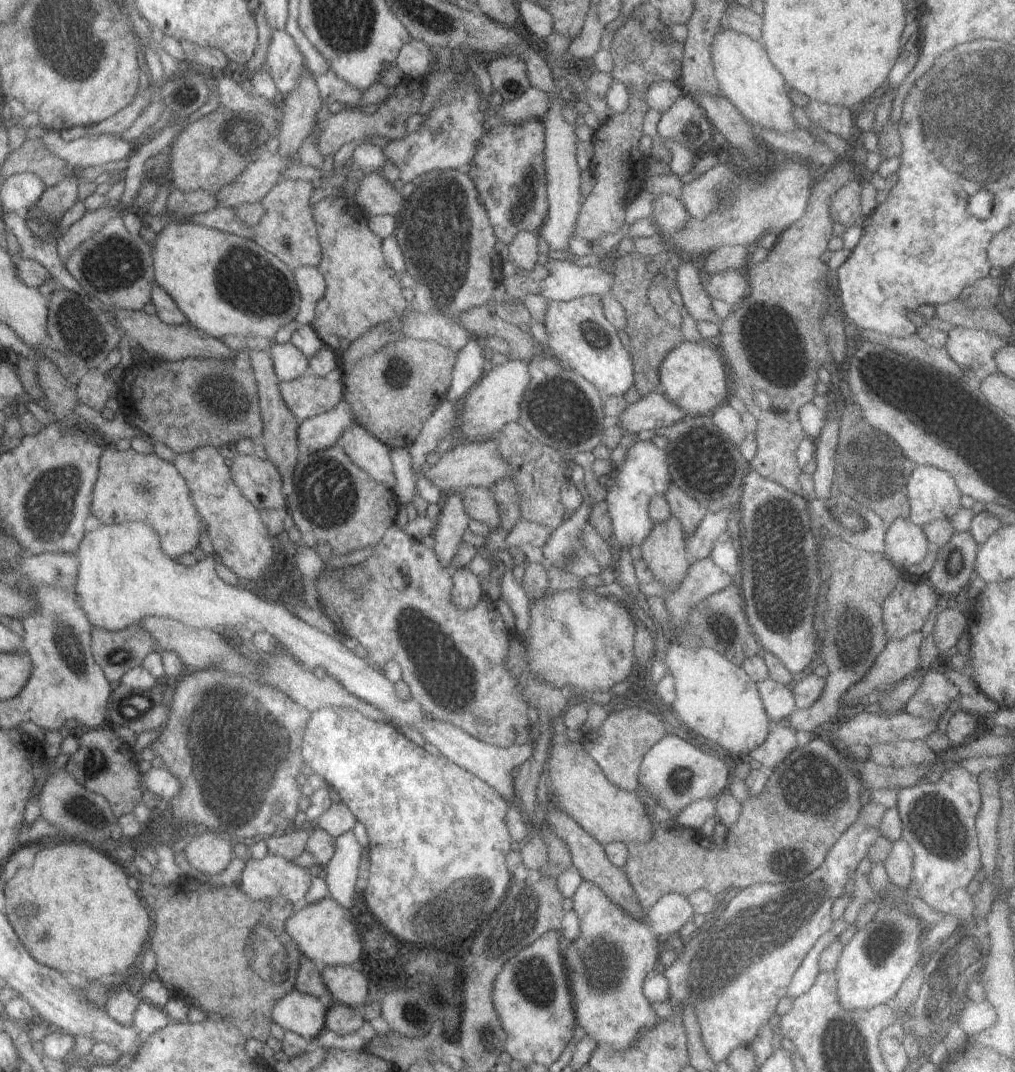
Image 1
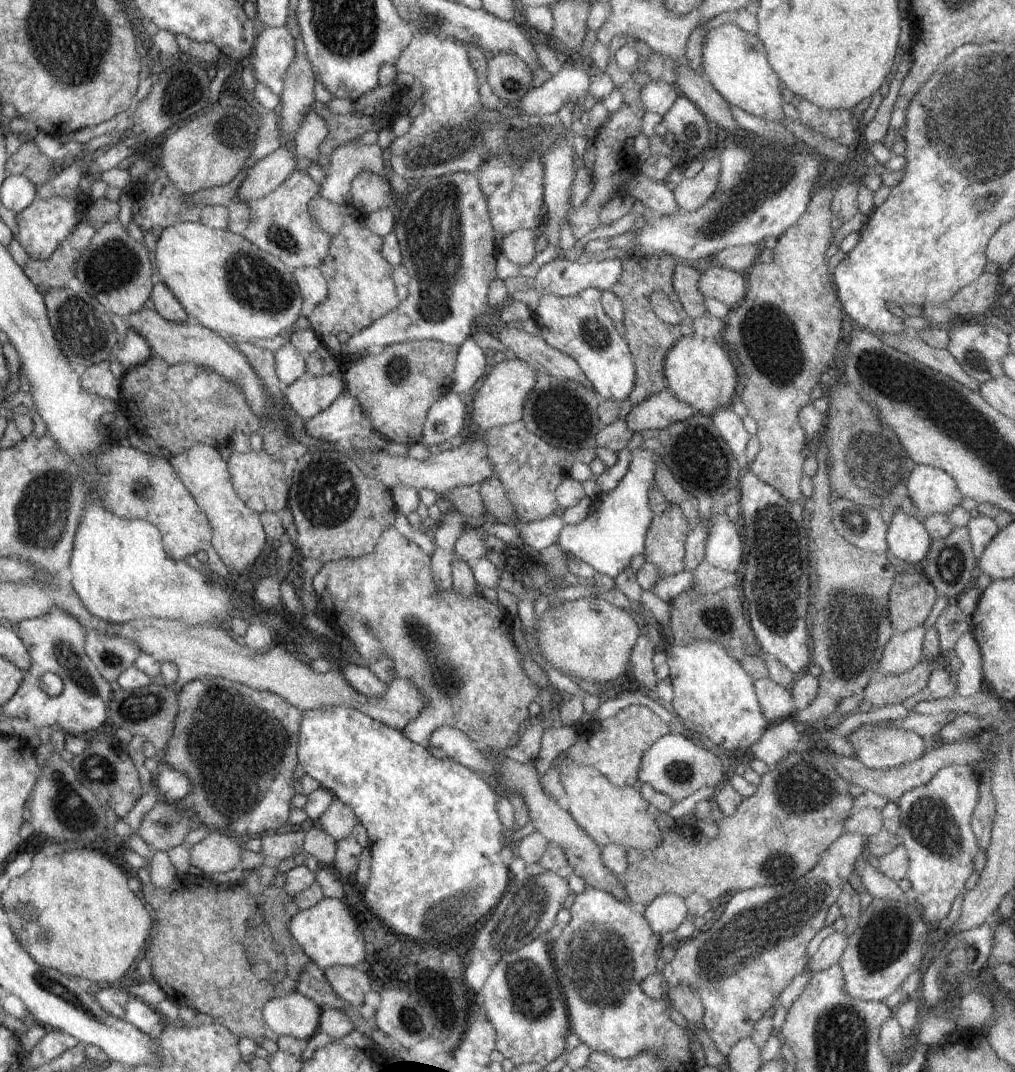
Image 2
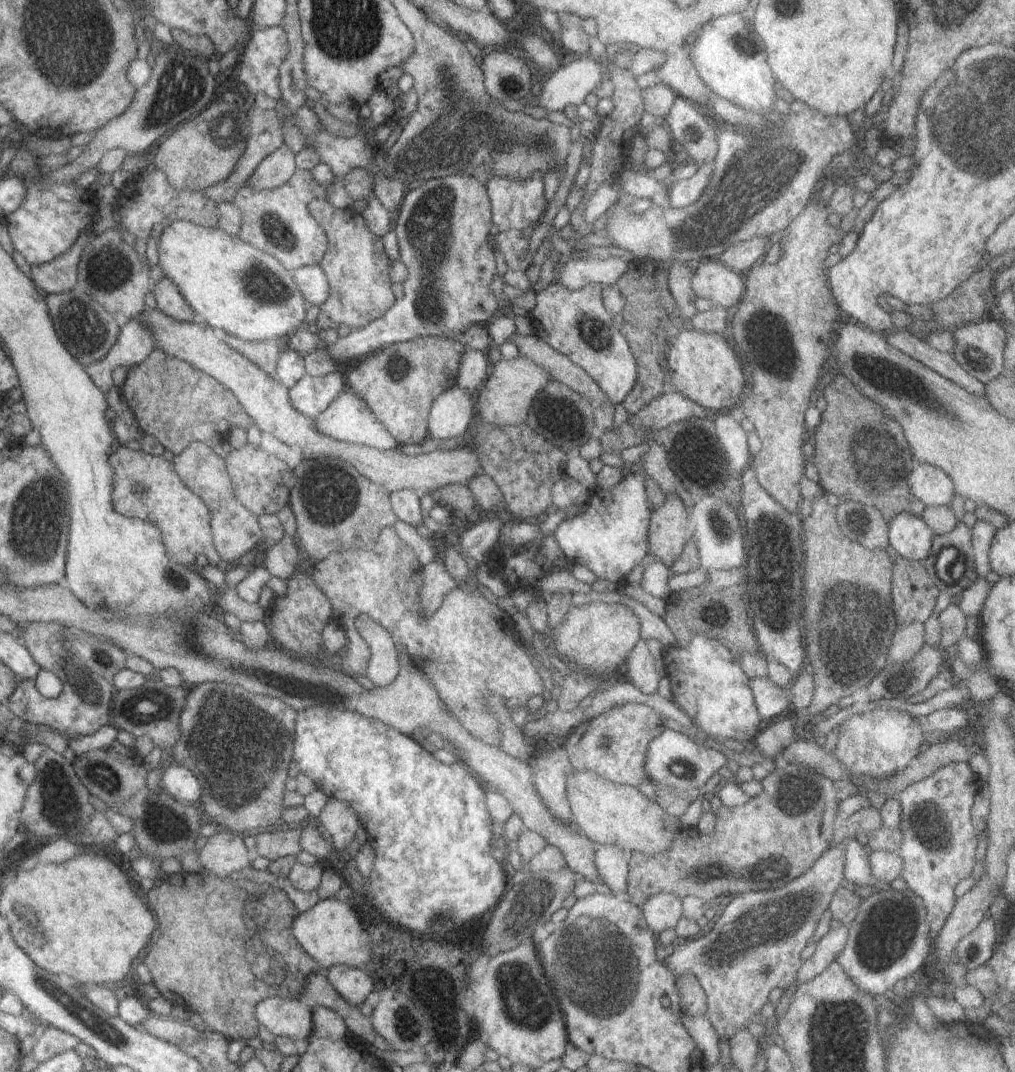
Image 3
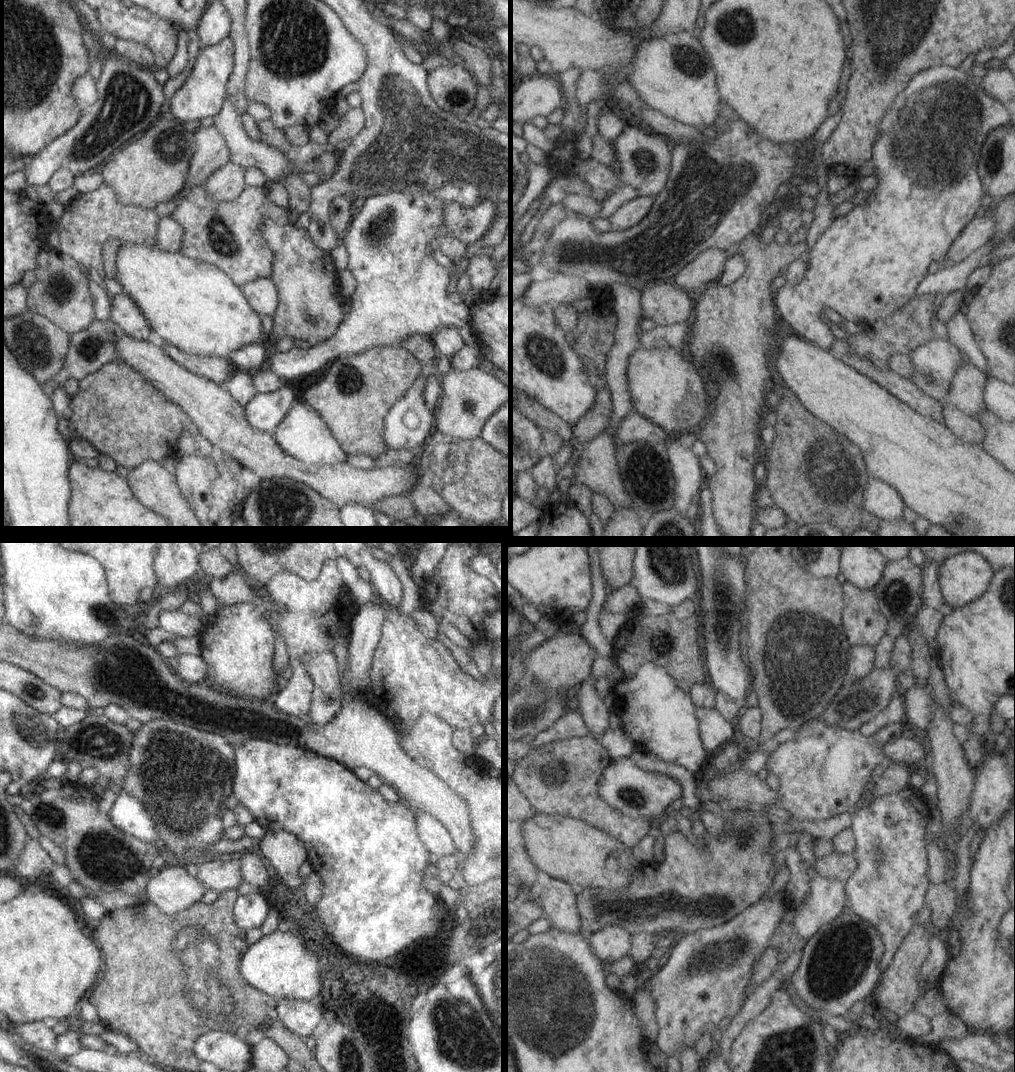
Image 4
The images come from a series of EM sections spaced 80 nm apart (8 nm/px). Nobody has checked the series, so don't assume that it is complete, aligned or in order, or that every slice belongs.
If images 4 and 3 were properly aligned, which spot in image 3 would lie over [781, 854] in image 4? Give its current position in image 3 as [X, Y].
[830, 822]

